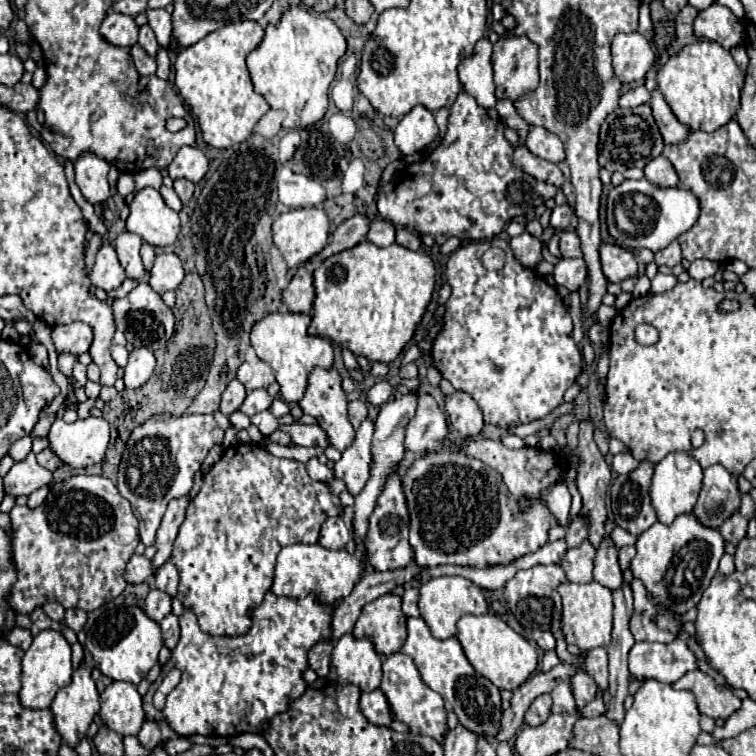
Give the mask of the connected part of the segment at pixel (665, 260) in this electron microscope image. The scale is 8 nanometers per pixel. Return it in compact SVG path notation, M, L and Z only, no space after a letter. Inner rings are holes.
M674 240L672 244L668 244L664 250L660 250L660 252L656 252L654 254L654 262L658 264L658 266L668 266L668 268L674 268L676 264L680 264L682 262L682 252L680 252L680 244Z

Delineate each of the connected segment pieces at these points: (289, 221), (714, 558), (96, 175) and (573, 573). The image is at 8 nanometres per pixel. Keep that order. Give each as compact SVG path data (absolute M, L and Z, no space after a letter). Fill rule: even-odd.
M296 208L288 210L278 216L278 220L272 226L274 232L274 244L280 248L288 268L296 268L310 260L314 254L318 254L328 244L328 216L322 208Z
M694 514L678 516L670 526L652 524L636 540L636 556L630 562L634 578L638 578L656 604L676 616L688 614L702 598L710 580L718 572L718 562L724 554L724 538L718 530L702 526Z
M84 152L80 154L80 158L74 160L74 170L76 170L76 184L82 190L84 198L96 208L102 206L110 198L108 188L110 162L92 152Z
M584 540L578 548L568 548L562 568L570 582L592 582L592 566L594 566L594 546Z

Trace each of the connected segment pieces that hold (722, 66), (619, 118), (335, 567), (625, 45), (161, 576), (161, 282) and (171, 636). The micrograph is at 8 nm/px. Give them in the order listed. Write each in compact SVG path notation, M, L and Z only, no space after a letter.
M710 40L684 46L656 74L658 90L662 92L674 116L690 130L704 132L714 132L736 116L740 108L744 78L746 74L736 66L732 54L724 50L718 42Z
M642 104L634 110L618 108L616 112L612 112L608 116L608 122L610 122L610 128L608 128L608 136L602 142L602 152L598 156L598 162L600 162L600 166L606 166L610 172L614 172L614 170L622 172L622 166L644 168L650 160L654 160L656 156L662 154L664 140L658 132L658 126L654 122L654 116L652 116L652 110L648 104Z
M292 544L292 546L284 546L278 554L272 592L276 596L286 596L286 598L306 598L308 594L316 594L316 598L322 604L332 606L352 592L352 588L360 580L360 574L362 574L360 560L348 554L346 550L328 550L320 544L314 546Z
M638 32L616 34L612 40L612 66L618 80L622 84L630 84L632 80L644 78L644 74L654 64L654 52L646 40L646 36Z
M170 562L160 566L160 570L156 570L154 574L154 586L162 592L168 592L174 598L178 592L178 570Z
M162 252L156 256L154 268L150 272L150 286L158 292L164 294L168 290L176 290L180 282L184 280L184 270L182 262L174 252Z
M168 614L162 622L160 622L160 628L162 628L162 638L164 638L164 646L168 650L172 650L180 638L180 626L178 626L178 618L174 614Z

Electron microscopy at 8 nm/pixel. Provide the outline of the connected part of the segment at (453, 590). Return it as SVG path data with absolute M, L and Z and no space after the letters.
M440 576L440 578L428 580L420 586L418 608L420 608L422 620L428 624L432 636L438 640L446 640L456 634L456 622L464 614L486 614L490 606L486 602L486 596L474 582L470 582L462 576Z

